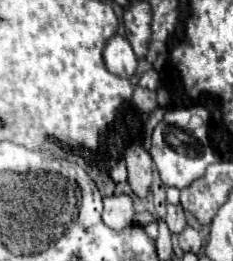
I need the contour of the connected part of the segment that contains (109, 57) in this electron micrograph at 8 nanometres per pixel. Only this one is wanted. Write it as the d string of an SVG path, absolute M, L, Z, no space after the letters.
M112 35L106 41L106 47L102 51L106 69L118 77L132 77L136 67L138 67L138 59L130 47L130 43L122 37L122 35Z

